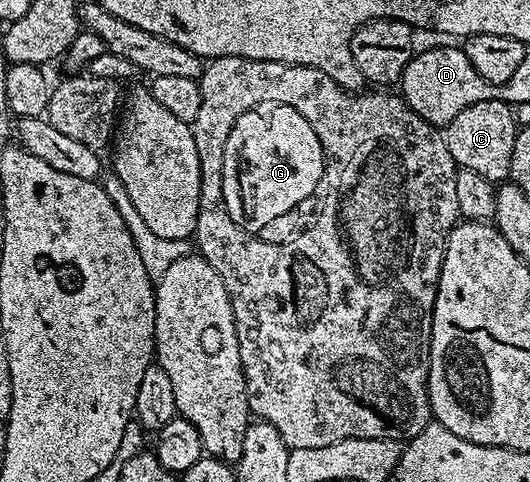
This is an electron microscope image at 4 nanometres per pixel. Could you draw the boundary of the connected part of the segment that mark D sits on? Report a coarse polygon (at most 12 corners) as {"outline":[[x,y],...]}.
{"outline":[[461,47],[414,54],[401,95],[437,128],[487,99]]}

